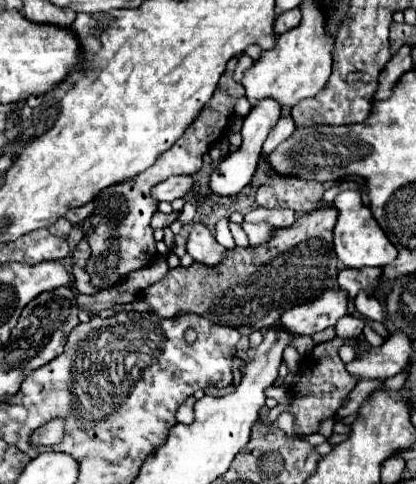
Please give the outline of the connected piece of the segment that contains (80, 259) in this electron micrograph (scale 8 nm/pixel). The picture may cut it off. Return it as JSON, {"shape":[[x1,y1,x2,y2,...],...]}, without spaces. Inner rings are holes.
{"shape":[[83,238,83,240,77,244,77,248,75,248,73,256,71,256,71,262,83,268,83,266,87,264,87,260,89,260,89,242]]}

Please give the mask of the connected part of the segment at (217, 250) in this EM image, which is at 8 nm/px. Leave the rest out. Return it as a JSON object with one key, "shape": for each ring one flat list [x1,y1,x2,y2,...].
{"shape":[[193,224,193,232,187,238,187,254,191,254,195,262,213,266,221,262,225,252,227,250,213,238,205,224]]}

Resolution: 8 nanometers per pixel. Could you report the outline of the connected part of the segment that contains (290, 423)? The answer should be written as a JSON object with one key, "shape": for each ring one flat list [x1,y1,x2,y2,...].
{"shape":[[283,412,277,420,275,420,275,424,281,428,288,436,296,436,294,431,294,416,291,413]]}

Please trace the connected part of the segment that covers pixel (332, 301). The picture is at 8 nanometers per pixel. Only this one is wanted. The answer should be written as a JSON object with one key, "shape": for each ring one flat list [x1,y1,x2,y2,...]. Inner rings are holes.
{"shape":[[327,290,313,302,299,304,299,306,293,306,293,308,285,310,285,314,281,314,281,318,277,320,277,326,283,324,283,330,289,332,289,334,295,334,295,336,311,336,311,334,321,332,329,326,335,326,337,320,343,318,345,314,347,314,347,294,343,290,337,290,337,292]]}

